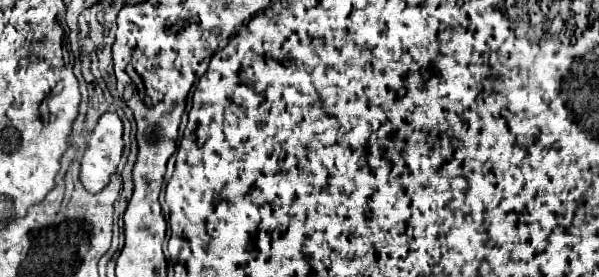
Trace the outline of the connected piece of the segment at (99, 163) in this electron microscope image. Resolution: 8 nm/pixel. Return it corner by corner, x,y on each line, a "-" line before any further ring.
104,113
88,137
86,151
80,161
80,181
86,191
102,191
122,155
122,121
116,113

